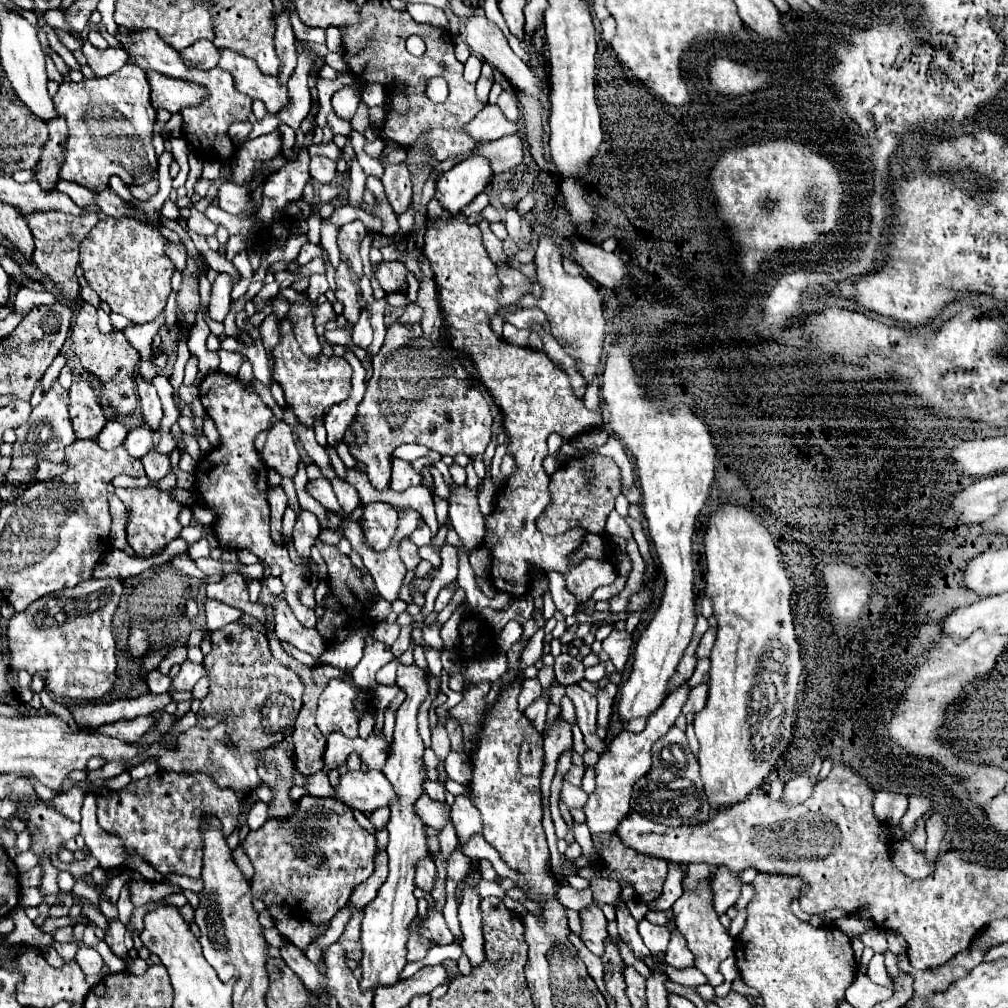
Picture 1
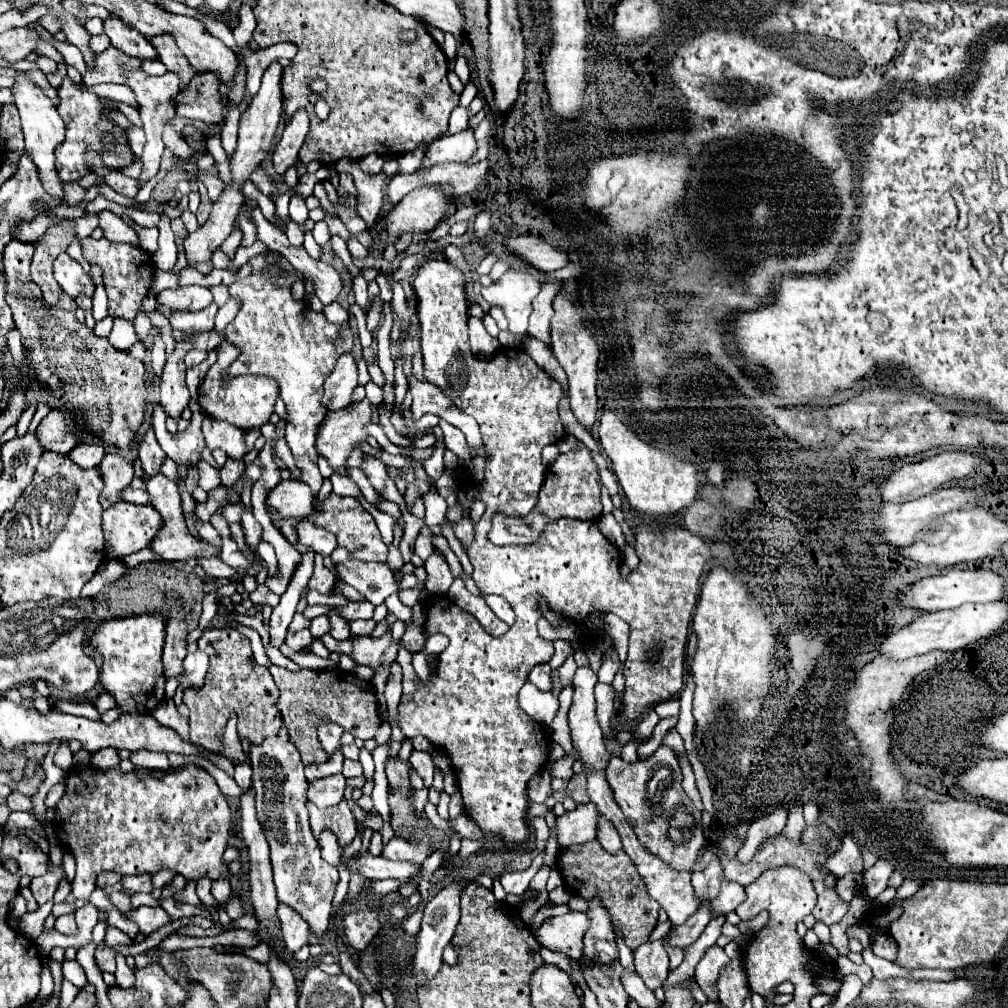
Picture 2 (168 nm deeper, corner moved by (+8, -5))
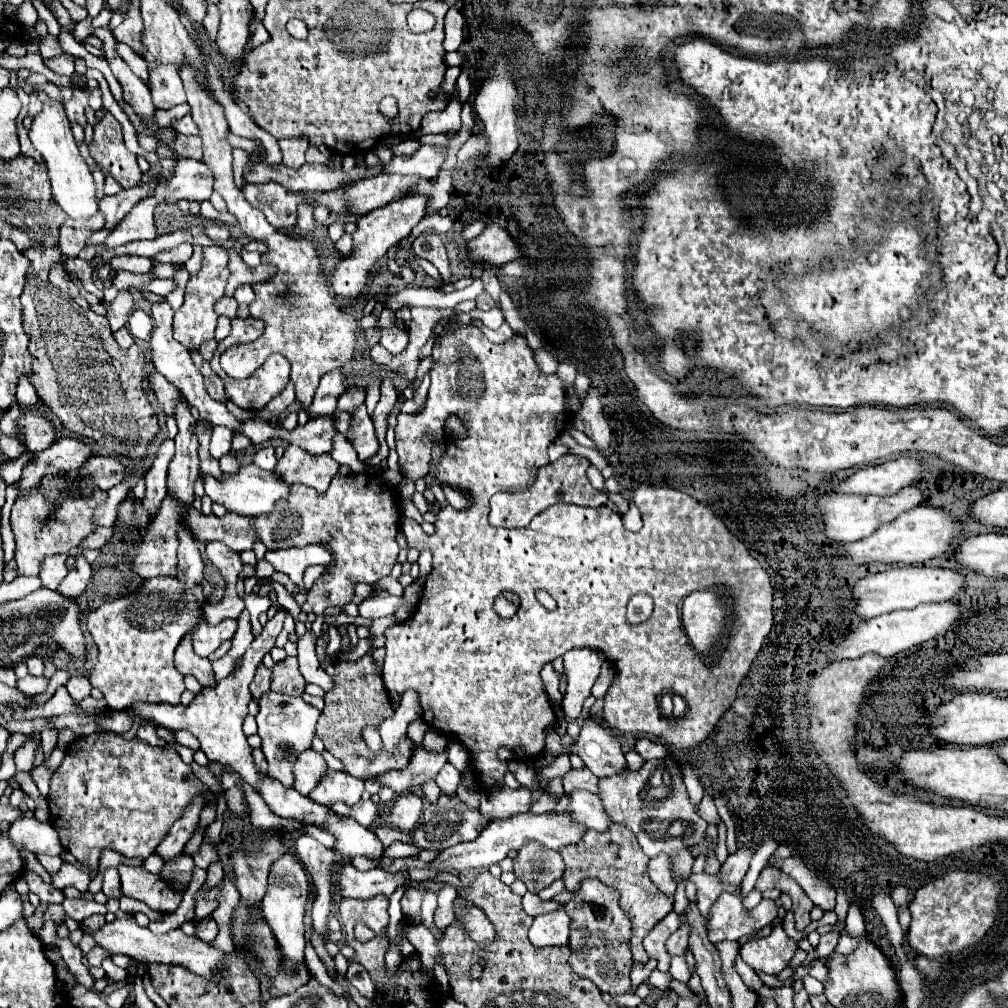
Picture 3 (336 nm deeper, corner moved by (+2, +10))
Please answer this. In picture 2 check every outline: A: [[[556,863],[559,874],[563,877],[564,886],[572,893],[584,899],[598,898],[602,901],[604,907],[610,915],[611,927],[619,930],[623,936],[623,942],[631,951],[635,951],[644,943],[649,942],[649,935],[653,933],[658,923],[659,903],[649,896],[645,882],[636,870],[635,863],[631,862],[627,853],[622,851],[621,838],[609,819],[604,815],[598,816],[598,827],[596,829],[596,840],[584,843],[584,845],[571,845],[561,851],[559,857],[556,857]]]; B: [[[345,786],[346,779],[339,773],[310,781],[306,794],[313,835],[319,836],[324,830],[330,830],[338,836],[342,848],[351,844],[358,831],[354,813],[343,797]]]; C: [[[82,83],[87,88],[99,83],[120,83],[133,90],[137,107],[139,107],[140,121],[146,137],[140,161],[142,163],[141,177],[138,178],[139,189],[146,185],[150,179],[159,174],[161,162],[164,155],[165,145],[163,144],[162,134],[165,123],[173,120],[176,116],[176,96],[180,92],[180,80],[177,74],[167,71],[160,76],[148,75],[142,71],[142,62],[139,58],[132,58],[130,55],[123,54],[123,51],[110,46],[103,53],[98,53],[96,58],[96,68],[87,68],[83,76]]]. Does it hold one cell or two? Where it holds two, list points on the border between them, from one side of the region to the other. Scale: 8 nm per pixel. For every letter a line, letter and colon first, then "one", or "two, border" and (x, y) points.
A: two, border (595, 840), (608, 852), (616, 853), (621, 850)
B: two, border (344, 798), (336, 805), (324, 808), (310, 801), (308, 802)
C: one

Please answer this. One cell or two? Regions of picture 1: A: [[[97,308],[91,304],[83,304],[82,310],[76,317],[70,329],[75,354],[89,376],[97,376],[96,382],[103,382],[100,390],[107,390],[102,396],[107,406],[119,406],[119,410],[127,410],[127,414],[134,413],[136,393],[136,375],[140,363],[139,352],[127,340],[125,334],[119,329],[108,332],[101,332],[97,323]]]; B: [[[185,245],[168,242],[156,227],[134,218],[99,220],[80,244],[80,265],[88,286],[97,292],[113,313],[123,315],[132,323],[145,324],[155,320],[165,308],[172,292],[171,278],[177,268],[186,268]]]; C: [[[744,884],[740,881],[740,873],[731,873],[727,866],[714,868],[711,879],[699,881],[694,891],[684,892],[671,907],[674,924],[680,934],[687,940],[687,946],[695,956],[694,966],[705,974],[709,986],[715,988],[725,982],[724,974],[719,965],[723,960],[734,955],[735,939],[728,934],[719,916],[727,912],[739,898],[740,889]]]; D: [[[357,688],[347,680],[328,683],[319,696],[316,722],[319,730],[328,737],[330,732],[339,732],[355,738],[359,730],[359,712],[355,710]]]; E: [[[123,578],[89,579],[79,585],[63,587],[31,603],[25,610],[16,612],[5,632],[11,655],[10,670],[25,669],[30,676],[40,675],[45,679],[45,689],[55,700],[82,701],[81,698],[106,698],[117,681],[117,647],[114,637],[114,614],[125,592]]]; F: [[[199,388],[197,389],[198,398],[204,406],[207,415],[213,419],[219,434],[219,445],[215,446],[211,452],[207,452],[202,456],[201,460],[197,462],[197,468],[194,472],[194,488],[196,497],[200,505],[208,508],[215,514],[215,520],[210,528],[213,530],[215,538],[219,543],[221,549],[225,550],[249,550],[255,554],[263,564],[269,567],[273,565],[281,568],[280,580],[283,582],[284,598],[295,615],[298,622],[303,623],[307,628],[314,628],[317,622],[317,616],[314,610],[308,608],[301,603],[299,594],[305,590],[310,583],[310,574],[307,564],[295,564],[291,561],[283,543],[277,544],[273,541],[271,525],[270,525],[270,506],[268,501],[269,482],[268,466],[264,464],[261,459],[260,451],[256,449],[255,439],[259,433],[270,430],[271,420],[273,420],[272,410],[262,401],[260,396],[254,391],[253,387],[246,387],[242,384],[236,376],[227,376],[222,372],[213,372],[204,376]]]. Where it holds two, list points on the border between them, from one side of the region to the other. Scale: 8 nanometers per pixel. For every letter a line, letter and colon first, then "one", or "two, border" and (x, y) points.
A: one
B: two, border (169, 242), (164, 252), (176, 267)
C: two, border (711, 879), (709, 881), (712, 895), (711, 904), (712, 908), (719, 915)
D: one
E: one
F: one

